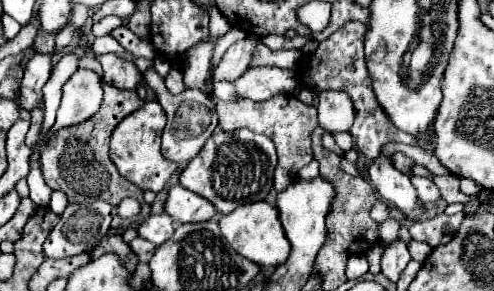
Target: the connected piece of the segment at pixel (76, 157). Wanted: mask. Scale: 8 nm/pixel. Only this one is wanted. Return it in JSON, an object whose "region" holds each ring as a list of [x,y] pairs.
{"region":[[[110,83],[104,87],[104,103],[96,115],[92,115],[82,125],[72,125],[62,131],[56,131],[54,135],[42,135],[40,139],[40,169],[44,175],[44,181],[52,189],[60,189],[68,195],[70,203],[90,203],[96,199],[104,199],[110,205],[118,205],[126,197],[134,197],[140,203],[140,213],[136,217],[136,223],[142,223],[150,215],[150,207],[144,201],[142,189],[138,189],[134,183],[124,179],[116,165],[110,161],[108,155],[108,143],[114,127],[132,111],[140,109],[142,101],[138,99],[136,91],[124,91]]]}

